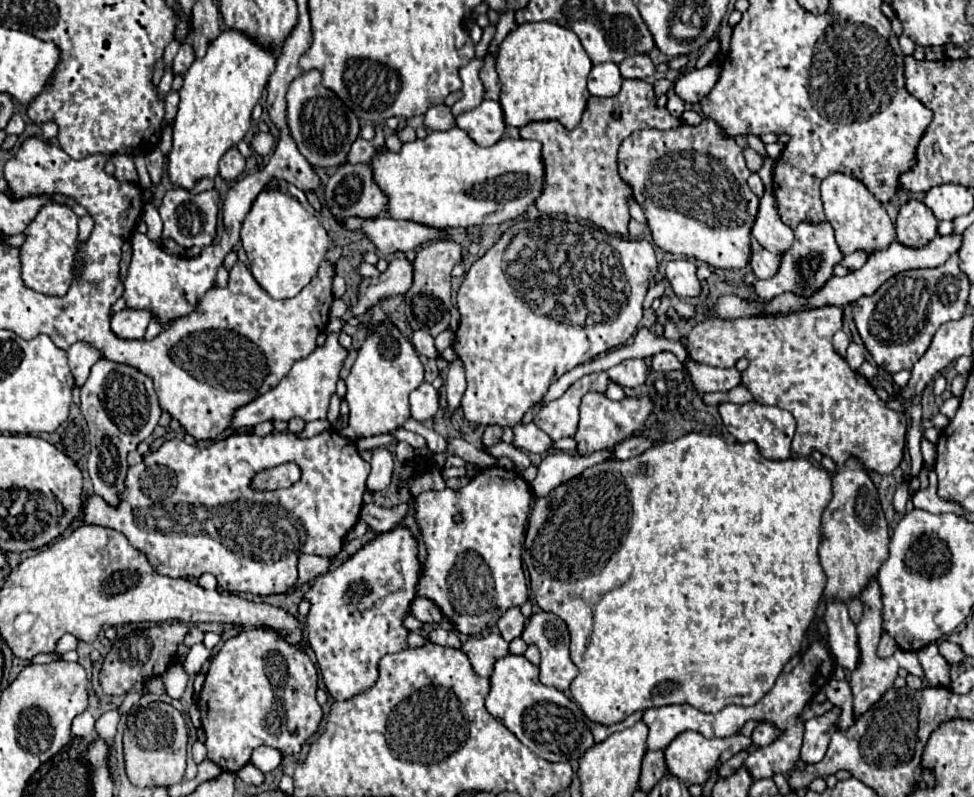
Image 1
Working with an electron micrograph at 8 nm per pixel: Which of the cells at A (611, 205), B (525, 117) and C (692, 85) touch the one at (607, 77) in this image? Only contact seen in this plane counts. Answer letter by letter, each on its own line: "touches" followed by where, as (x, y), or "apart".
A: touches (609, 96)
B: touches (587, 81)
C: apart

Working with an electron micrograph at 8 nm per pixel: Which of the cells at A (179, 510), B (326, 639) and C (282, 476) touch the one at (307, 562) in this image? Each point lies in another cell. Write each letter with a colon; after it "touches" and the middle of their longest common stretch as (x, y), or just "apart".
A: touches (297, 566)
B: touches (321, 574)
C: apart

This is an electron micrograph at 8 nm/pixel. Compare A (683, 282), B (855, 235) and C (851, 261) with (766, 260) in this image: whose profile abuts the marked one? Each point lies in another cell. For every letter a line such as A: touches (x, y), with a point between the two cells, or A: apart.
A: apart
B: apart
C: apart

